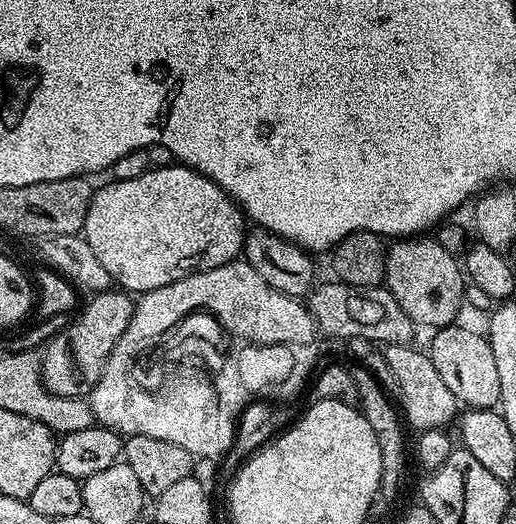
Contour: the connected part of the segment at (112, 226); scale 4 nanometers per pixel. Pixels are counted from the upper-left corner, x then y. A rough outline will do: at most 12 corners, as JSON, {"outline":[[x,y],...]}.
{"outline":[[174,162],[93,193],[83,235],[144,294],[242,255],[245,213]]}

